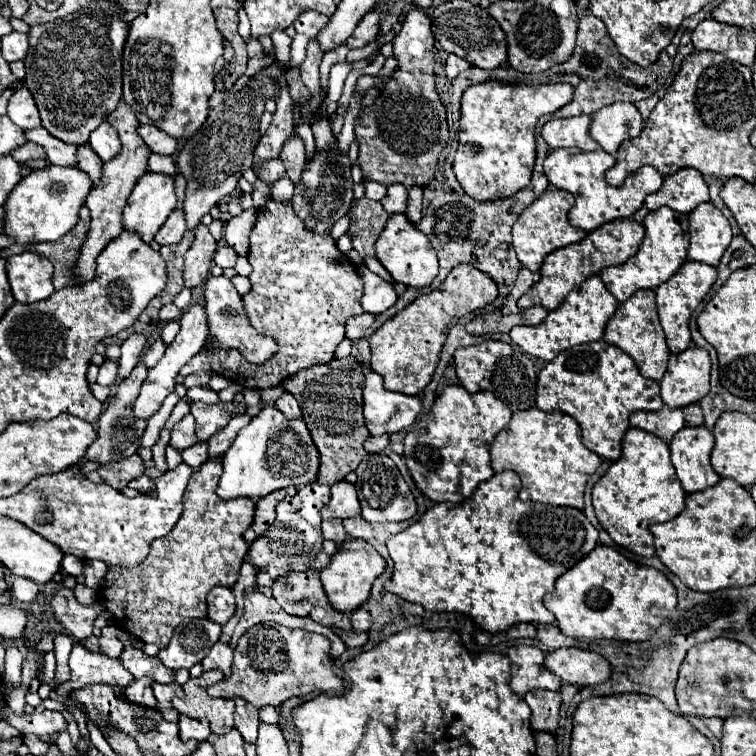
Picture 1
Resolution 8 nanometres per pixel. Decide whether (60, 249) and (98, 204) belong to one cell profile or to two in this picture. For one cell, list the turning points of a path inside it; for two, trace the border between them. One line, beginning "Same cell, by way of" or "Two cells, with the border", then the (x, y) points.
Two cells, with the border (74, 285), (73, 266), (77, 263), (83, 240), (87, 237), (90, 226), (90, 210), (85, 203)

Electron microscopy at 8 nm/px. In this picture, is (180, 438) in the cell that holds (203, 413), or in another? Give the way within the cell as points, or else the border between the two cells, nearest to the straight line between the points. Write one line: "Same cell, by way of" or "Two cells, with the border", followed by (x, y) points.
Two cells, with the border (190, 413), (193, 415), (193, 418), (195, 419), (196, 433), (201, 440)

